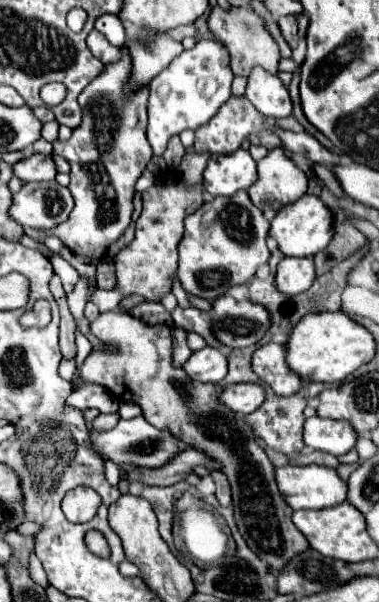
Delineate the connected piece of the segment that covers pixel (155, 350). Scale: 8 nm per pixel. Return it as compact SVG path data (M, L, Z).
M110 311L110 313L100 313L100 319L96 319L96 321L90 323L90 331L92 331L92 335L96 335L96 337L102 341L104 349L94 349L94 351L84 359L84 363L82 363L82 367L80 367L82 377L84 377L86 381L92 381L92 383L98 383L98 385L106 387L118 401L134 401L134 403L138 403L138 405L142 407L142 411L144 411L144 417L146 417L154 427L158 427L158 429L166 429L166 427L168 427L168 429L170 429L176 437L180 437L186 445L196 445L198 449L206 451L210 457L214 457L214 459L218 459L218 461L222 463L222 471L226 473L226 477L228 477L228 481L230 481L230 487L232 487L232 501L234 501L234 517L236 517L236 525L238 525L242 537L246 539L248 547L250 547L262 561L266 561L274 571L282 571L282 567L286 567L286 563L288 563L294 555L300 555L300 551L306 551L310 545L306 543L306 537L294 527L294 523L292 523L292 519L290 519L290 517L292 517L292 509L288 507L288 503L284 503L284 499L280 497L280 493L278 493L278 489L276 489L276 481L274 481L274 465L270 463L266 451L254 441L252 429L244 423L244 417L238 415L238 413L232 413L228 407L222 407L222 405L218 403L218 393L220 393L220 387L218 387L218 385L192 381L192 379L188 379L188 377L184 375L182 369L174 369L174 367L172 367L172 335L170 335L170 329L168 329L166 325L162 325L162 323L148 325L148 323L144 323L142 319L136 319L136 317L128 315L128 313Z

